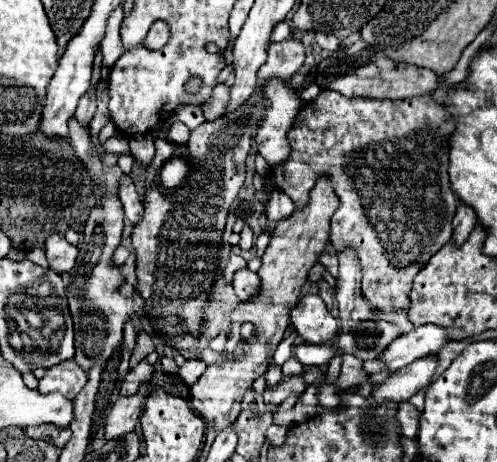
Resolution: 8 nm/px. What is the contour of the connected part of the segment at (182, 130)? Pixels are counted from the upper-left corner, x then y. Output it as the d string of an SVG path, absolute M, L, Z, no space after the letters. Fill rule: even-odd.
M174 122L170 132L168 132L168 138L172 142L176 142L176 144L186 144L188 136L190 136L190 128L186 124L182 124L182 122Z

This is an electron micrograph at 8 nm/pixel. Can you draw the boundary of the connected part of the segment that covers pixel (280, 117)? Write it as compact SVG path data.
M270 80L264 86L266 114L255 137L257 149L270 166L284 164L290 158L290 144L286 132L298 114L300 100L280 80Z

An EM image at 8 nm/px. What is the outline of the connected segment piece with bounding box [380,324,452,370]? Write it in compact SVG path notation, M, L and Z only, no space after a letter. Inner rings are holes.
M424 324L424 326L410 330L408 334L396 338L384 350L380 360L384 360L388 364L388 370L398 370L398 368L412 364L414 360L418 360L422 356L438 352L440 348L446 346L446 342L452 342L446 328L436 326L436 324Z

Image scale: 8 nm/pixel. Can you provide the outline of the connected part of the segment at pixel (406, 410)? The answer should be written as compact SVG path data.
M402 402L400 404L400 412L398 412L398 422L402 426L402 434L408 436L408 438L414 438L416 432L418 432L418 422L420 418L420 410L416 410L410 402Z

